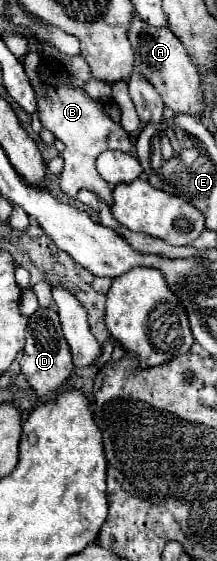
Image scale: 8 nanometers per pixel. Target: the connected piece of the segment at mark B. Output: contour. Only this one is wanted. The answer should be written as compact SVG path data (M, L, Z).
M42 58L38 64L38 80L46 88L46 96L38 98L38 114L44 128L48 128L58 140L64 142L62 158L64 158L64 170L60 176L60 188L68 198L76 198L80 190L94 192L102 202L112 206L112 188L108 182L100 178L96 172L96 158L104 150L120 150L120 152L132 152L132 140L130 134L116 122L112 122L104 110L102 104L88 98L82 88L70 86L70 76L66 74L66 68L56 62Z

